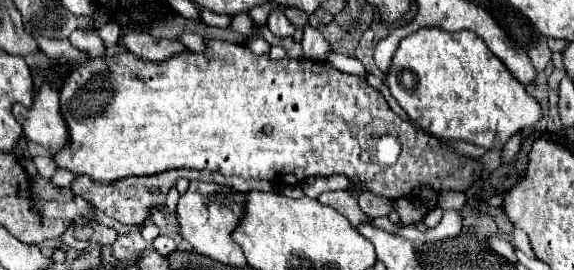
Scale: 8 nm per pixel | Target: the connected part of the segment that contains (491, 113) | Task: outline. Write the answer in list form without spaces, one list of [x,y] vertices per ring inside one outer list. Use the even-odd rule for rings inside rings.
[[[422,27],[406,35],[388,67],[386,85],[406,115],[426,133],[448,141],[468,141],[486,149],[502,149],[516,131],[534,125],[542,117],[538,101],[526,93],[524,85],[510,75],[504,63],[472,31],[450,33],[438,27]]]

